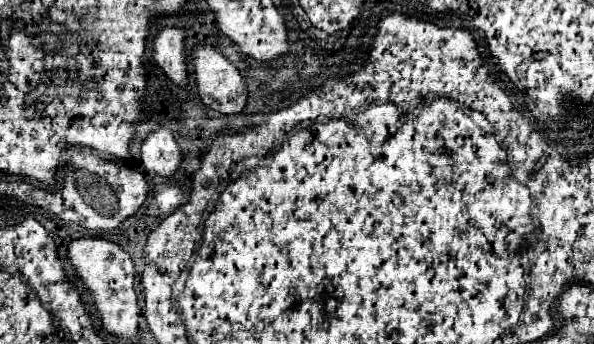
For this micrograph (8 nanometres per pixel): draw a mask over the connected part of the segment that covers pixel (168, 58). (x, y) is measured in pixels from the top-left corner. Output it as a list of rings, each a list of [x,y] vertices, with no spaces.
[[[163,26],[159,30],[159,34],[153,38],[153,44],[151,44],[153,60],[179,86],[187,84],[183,38],[185,38],[185,32],[181,28]]]

